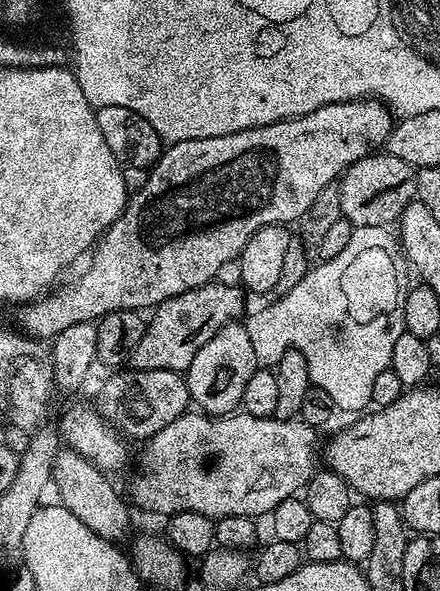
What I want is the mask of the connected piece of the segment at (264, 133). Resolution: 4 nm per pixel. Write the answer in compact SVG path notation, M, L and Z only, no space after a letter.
M365 96L355 98L352 102L326 104L314 112L303 114L297 118L282 118L274 124L255 126L249 130L234 132L226 136L199 138L198 140L182 140L181 142L171 143L171 145L161 153L160 159L157 160L155 166L148 170L146 184L142 184L142 188L135 191L135 193L129 197L124 211L118 216L118 220L114 220L114 224L110 224L110 228L100 235L96 245L92 247L90 253L87 255L86 261L88 261L88 267L86 267L77 278L70 279L65 286L57 285L51 292L37 297L35 300L27 301L17 309L20 310L16 314L16 322L21 326L19 329L23 331L27 337L37 340L51 340L58 336L58 332L62 332L62 328L70 328L70 324L96 322L103 318L105 314L109 314L115 310L143 311L145 309L144 306L148 306L147 308L155 308L159 306L160 303L170 300L182 292L190 292L194 288L206 285L206 283L215 279L218 268L222 268L222 264L235 262L239 259L240 253L244 251L248 241L252 239L259 230L267 226L292 224L301 219L307 209L310 208L310 204L314 203L314 200L317 199L318 194L322 192L324 188L335 183L340 175L353 166L355 162L362 160L370 153L379 151L381 147L387 143L393 125L394 115L392 111L389 110L383 102L371 96Z

